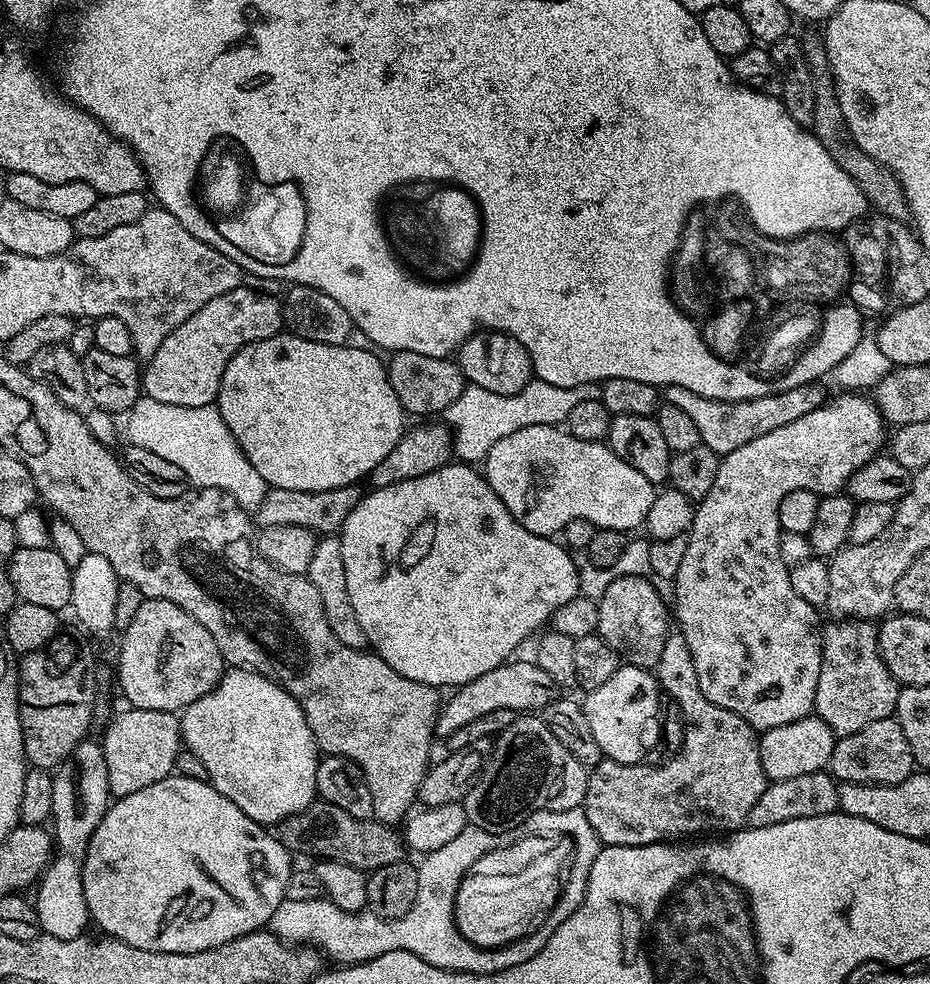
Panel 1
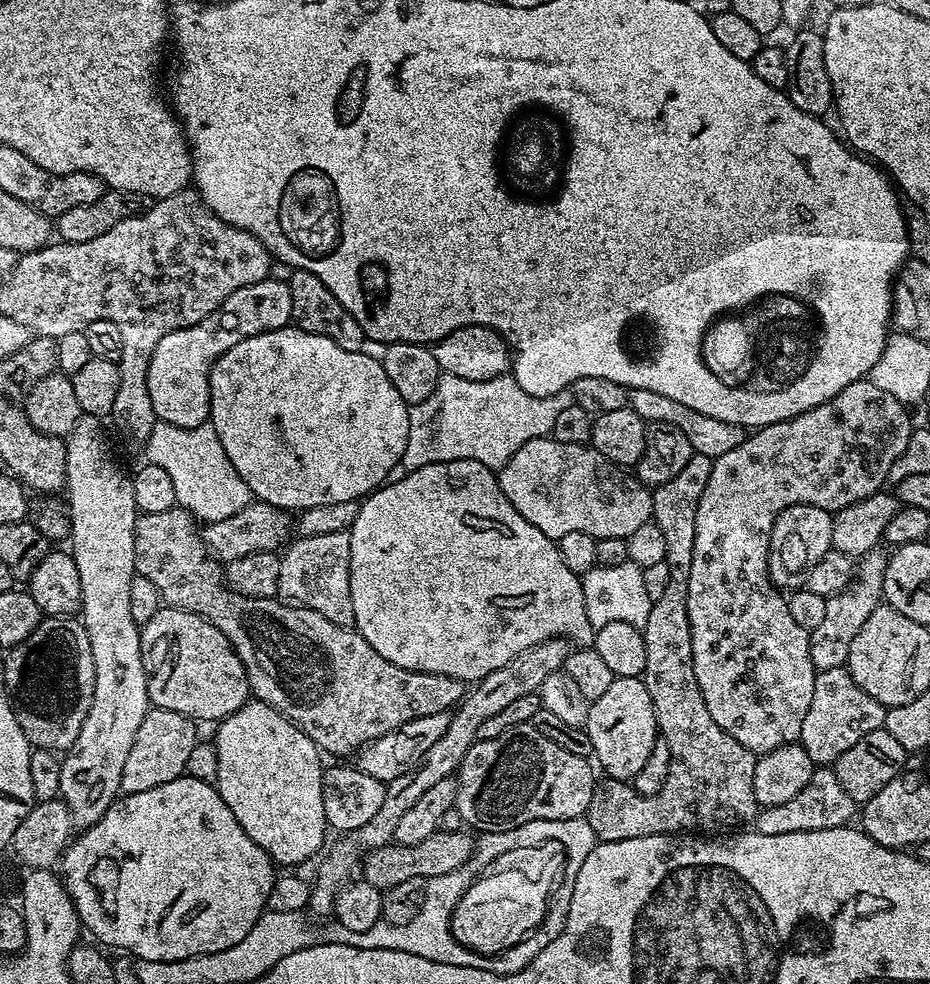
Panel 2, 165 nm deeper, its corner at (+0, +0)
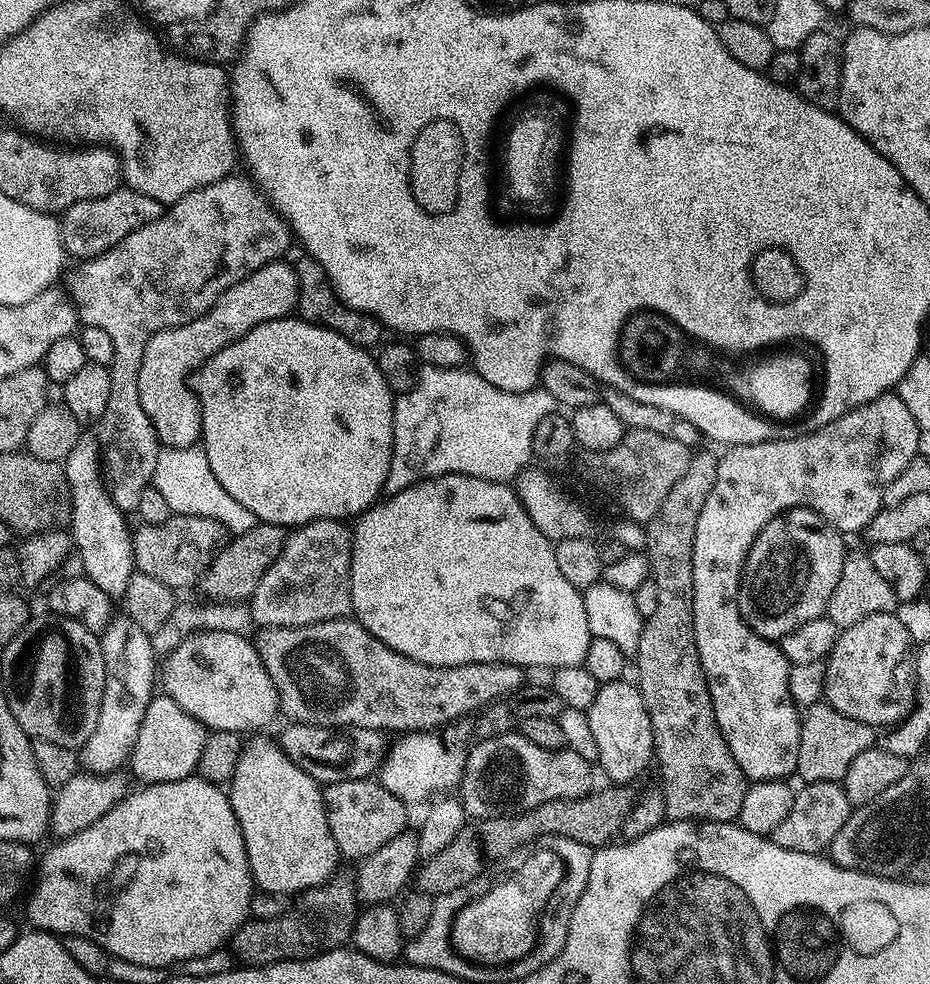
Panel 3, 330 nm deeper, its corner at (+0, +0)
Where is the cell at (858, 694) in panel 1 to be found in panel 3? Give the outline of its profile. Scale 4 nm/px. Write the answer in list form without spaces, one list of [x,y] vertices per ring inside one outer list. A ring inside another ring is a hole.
[[[827,702],[811,704],[802,712],[795,775],[801,776],[804,784],[843,781],[846,770],[850,770],[850,762],[854,762],[854,758],[858,758],[862,750],[873,748],[877,740],[878,732],[872,725],[846,718],[846,714],[842,714]]]

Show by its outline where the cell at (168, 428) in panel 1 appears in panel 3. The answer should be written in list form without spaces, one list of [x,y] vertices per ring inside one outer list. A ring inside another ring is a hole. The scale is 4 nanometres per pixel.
[[[203,447],[164,448],[158,458],[154,487],[162,498],[166,498],[166,506],[177,516],[201,516],[214,518],[229,533],[239,534],[250,530],[258,523],[254,514],[242,506],[242,502],[230,498],[226,490],[214,478],[214,470],[210,470],[210,462],[206,458]]]

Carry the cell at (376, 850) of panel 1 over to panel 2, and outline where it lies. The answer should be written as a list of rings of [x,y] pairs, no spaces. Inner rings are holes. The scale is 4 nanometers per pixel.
[[[441,830],[430,834],[430,838],[418,842],[416,846],[393,842],[369,852],[364,857],[362,879],[370,882],[370,886],[381,890],[398,886],[398,882],[406,882],[410,878],[430,881],[436,876],[450,874],[450,870],[456,870],[458,866],[462,866],[471,858],[473,847],[474,836],[468,830],[456,832]]]

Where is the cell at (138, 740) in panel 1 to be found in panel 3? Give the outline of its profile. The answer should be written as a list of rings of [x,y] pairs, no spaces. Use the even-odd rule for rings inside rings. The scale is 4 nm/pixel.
[[[166,694],[153,695],[146,714],[138,726],[138,738],[132,747],[130,757],[131,775],[140,779],[141,785],[161,784],[186,780],[197,771],[209,729],[198,718],[191,716]]]

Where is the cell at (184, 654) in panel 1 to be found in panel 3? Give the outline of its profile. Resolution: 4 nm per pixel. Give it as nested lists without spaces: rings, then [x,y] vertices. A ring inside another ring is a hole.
[[[196,632],[187,636],[173,652],[167,653],[165,660],[168,661],[162,664],[163,691],[211,731],[246,734],[255,728],[266,727],[280,712],[278,690],[262,664],[255,643],[247,635],[239,632]]]

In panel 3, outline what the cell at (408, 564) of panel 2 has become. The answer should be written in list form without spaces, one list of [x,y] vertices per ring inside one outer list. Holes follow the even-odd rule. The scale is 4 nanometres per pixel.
[[[455,472],[445,476],[435,476],[429,480],[420,480],[414,486],[398,494],[388,496],[361,512],[355,521],[352,534],[352,561],[350,562],[350,594],[352,595],[352,616],[374,638],[378,638],[390,650],[414,658],[430,666],[462,666],[463,664],[516,664],[519,668],[548,668],[555,670],[562,666],[584,664],[587,648],[593,635],[586,618],[586,606],[581,589],[570,586],[566,578],[558,571],[558,562],[554,562],[554,544],[547,540],[530,522],[524,504],[517,489],[499,480],[483,480],[473,476],[463,476]]]

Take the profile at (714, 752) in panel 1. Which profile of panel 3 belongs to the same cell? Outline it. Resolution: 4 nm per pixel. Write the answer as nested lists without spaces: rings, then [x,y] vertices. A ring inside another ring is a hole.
[[[700,451],[692,452],[682,478],[674,482],[662,506],[658,506],[658,514],[646,525],[646,555],[650,579],[658,586],[658,610],[644,621],[634,663],[640,671],[638,687],[650,714],[654,760],[660,763],[667,819],[732,822],[740,815],[750,781],[734,762],[734,754],[730,754],[730,746],[718,730],[694,638],[694,530],[698,530],[698,514],[710,498],[720,465],[717,453]]]

